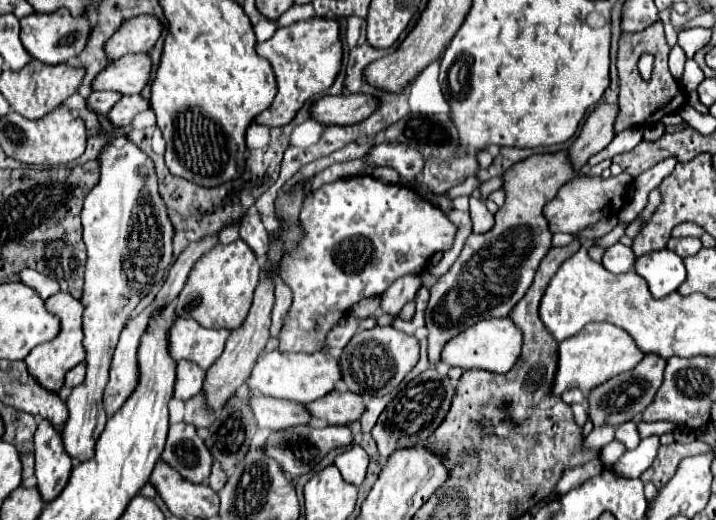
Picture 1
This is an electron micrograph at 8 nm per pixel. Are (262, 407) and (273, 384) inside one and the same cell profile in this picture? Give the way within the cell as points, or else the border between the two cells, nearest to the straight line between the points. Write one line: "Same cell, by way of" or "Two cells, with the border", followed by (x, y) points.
Two cells, with the border (249, 395), (255, 395), (258, 397), (270, 396), (276, 399), (290, 400), (292, 403), (304, 405)

